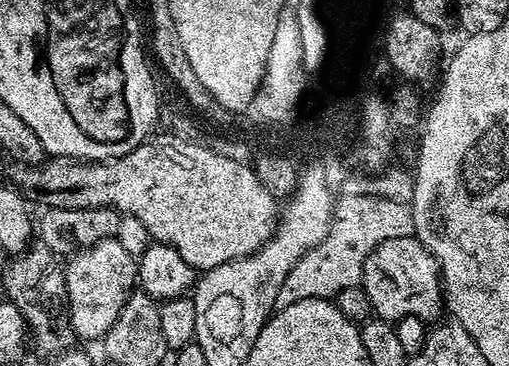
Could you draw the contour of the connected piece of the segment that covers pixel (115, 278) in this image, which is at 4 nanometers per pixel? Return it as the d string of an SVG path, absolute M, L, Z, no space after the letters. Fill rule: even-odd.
M117 238L111 239L110 242L111 244L98 242L90 246L87 252L79 251L70 260L71 264L65 265L68 324L78 334L83 334L89 328L97 328L100 334L106 333L126 303L124 292L129 292L128 284L136 284L132 278L135 256L124 250Z

